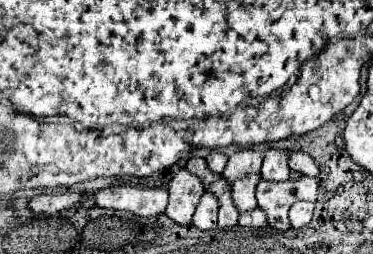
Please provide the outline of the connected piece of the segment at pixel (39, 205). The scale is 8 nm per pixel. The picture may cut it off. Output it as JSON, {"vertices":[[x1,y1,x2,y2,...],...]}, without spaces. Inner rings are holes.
{"vertices":[[78,192,72,194,38,194,28,200,28,208,36,215,53,216,78,202]]}

